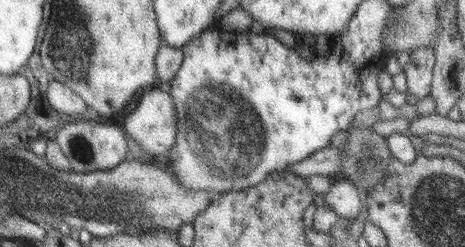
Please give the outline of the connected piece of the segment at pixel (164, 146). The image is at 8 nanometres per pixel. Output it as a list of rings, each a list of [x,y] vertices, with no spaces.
[[[157,87],[144,93],[140,104],[126,117],[124,132],[153,156],[165,154],[175,144],[179,132],[176,101]]]

